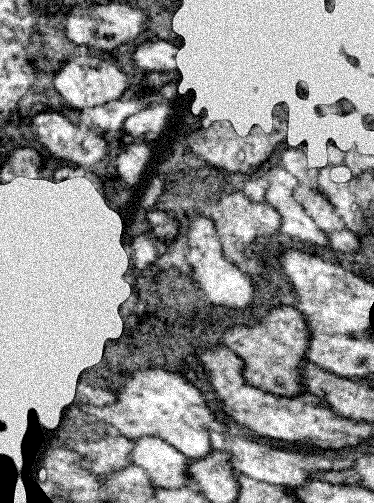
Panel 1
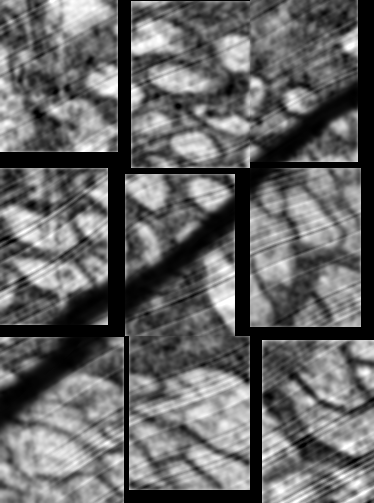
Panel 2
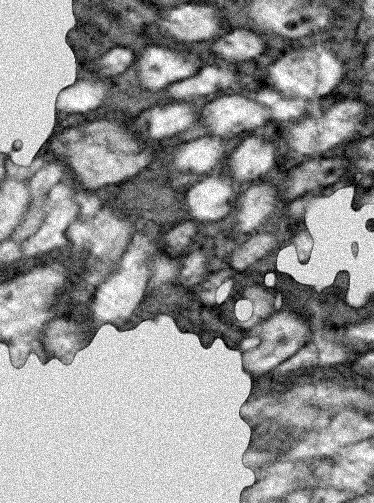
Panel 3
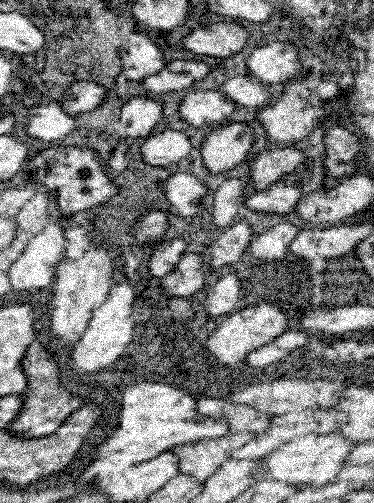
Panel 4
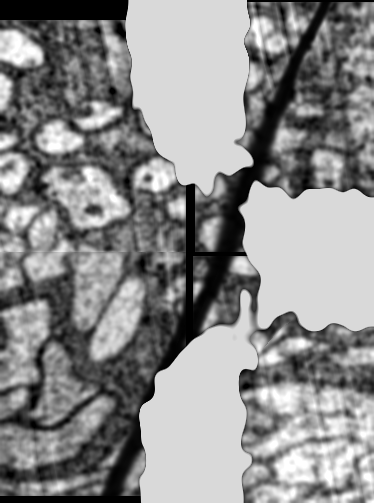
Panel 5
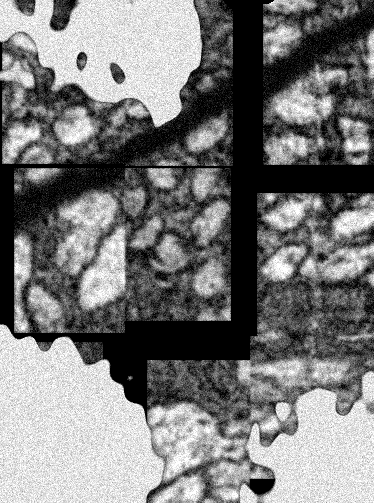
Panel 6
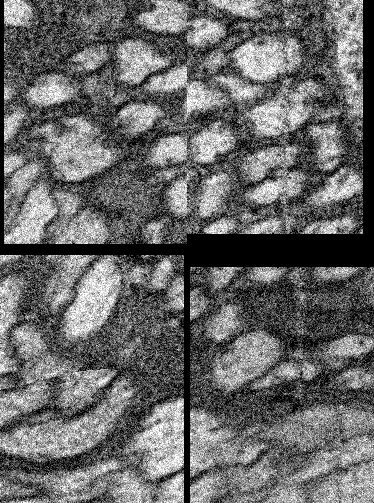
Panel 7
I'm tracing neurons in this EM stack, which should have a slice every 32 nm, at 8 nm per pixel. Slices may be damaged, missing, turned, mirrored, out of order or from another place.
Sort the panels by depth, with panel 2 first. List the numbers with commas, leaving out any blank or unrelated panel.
2, 4, 5, 6, 7, 3, 1

